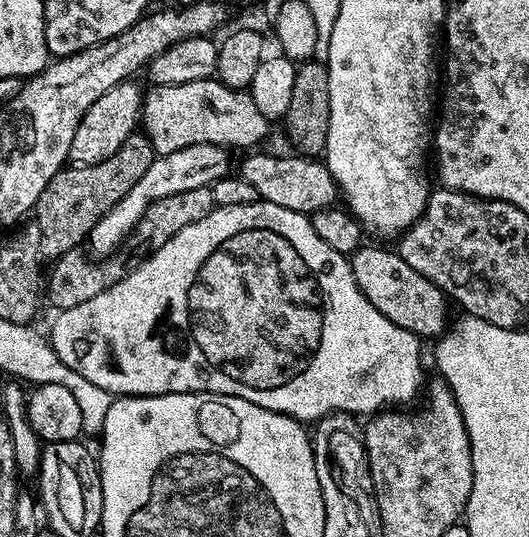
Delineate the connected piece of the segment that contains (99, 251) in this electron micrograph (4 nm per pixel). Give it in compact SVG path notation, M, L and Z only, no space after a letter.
M198 143L194 147L182 147L182 151L170 151L161 153L146 167L142 179L122 195L122 199L90 231L86 242L86 249L93 258L108 257L118 246L129 237L132 228L142 219L146 207L166 195L178 195L178 191L190 191L194 187L209 187L212 182L220 177L229 176L228 169L229 150L223 145L211 145L210 143Z

